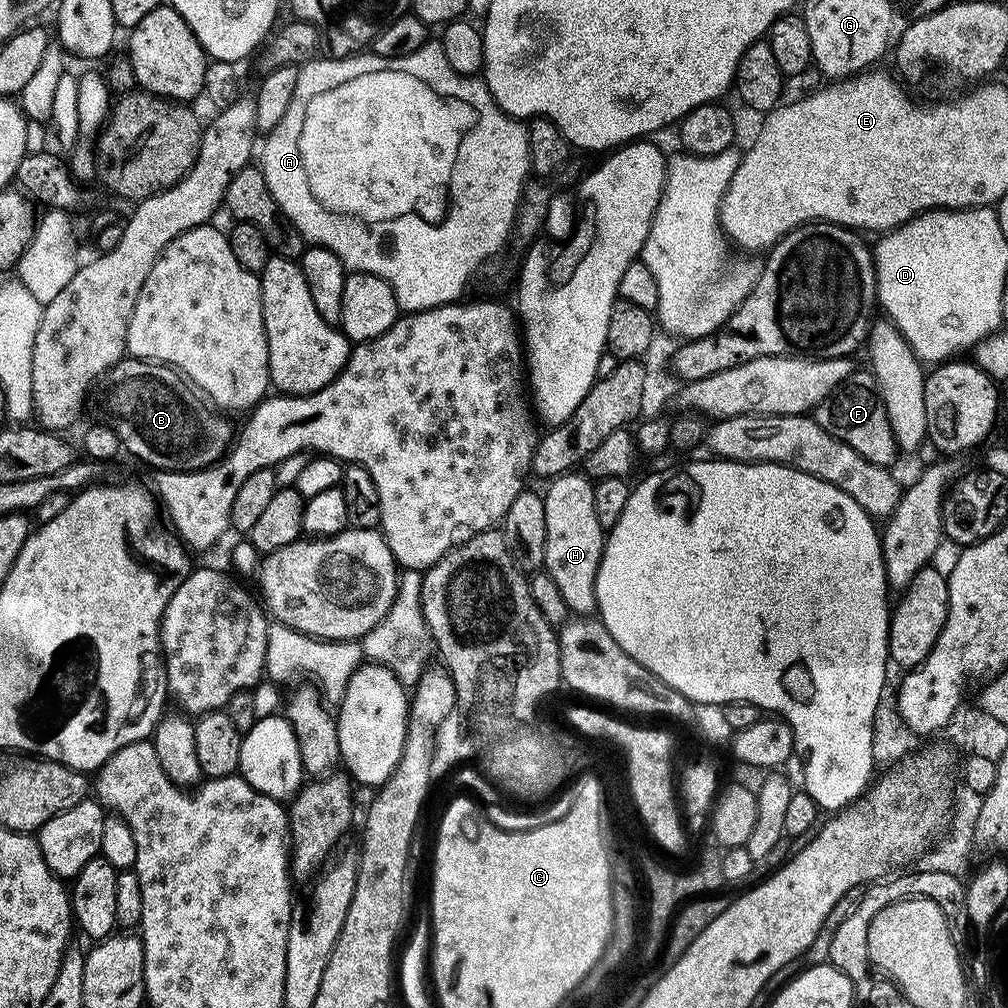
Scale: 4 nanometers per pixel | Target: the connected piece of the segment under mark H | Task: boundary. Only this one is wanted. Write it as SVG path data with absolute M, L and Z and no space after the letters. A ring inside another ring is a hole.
M573 470L549 479L547 484L548 489L542 492L546 514L546 550L543 571L550 578L554 578L554 586L558 586L569 613L577 617L592 616L597 611L596 579L606 539L606 529L598 522L598 513L594 510L593 481L583 471Z

